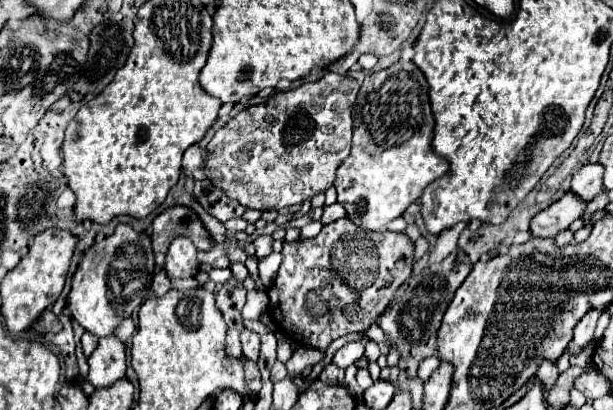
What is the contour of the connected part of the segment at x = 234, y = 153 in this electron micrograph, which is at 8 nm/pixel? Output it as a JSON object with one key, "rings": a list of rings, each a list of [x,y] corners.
{"rings":[[[328,71],[322,79],[250,105],[220,127],[206,147],[204,171],[230,199],[260,211],[302,203],[334,185],[338,165],[350,155],[352,105],[358,81]]]}

